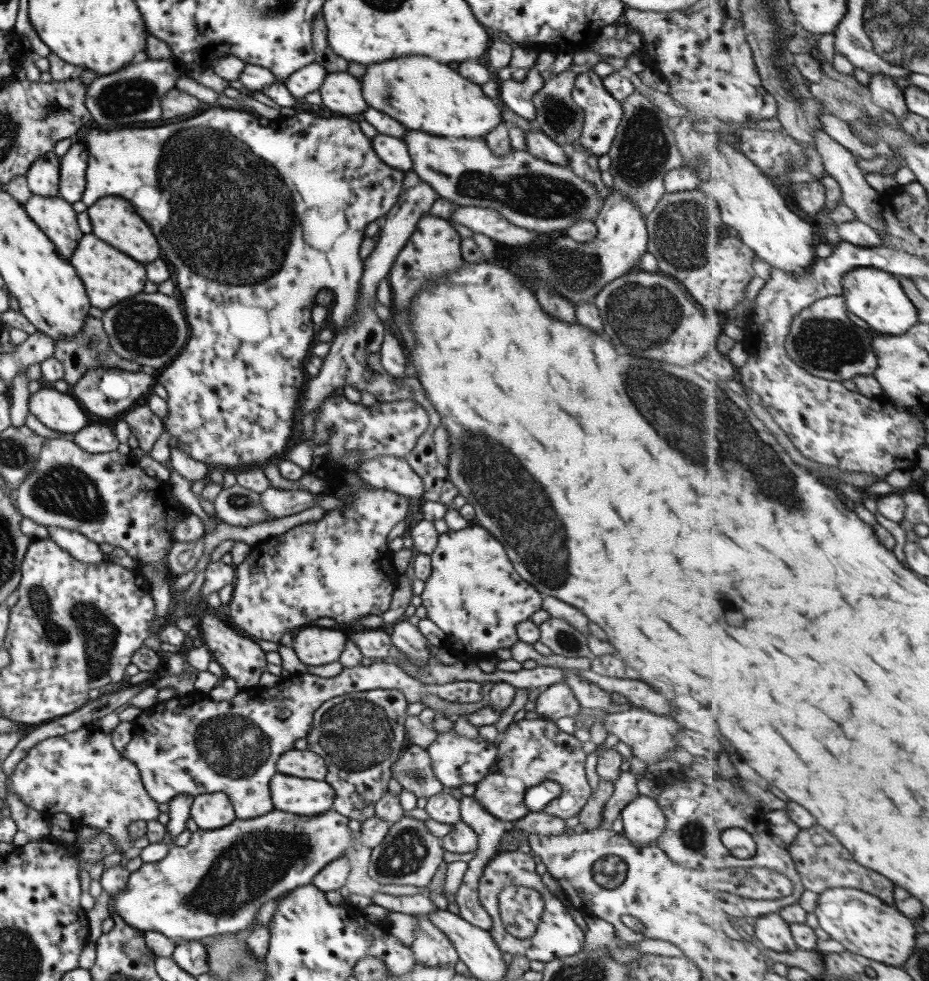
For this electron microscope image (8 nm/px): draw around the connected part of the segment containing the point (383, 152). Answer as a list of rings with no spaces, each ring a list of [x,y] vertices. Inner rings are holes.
[[[378,134],[372,139],[372,143],[376,155],[383,161],[383,164],[403,172],[413,170],[414,162],[410,158],[408,146],[402,140]]]

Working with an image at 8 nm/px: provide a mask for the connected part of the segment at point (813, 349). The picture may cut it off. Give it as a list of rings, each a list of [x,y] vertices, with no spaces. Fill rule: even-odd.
[[[842,293],[829,297],[822,297],[806,308],[794,319],[794,327],[791,330],[790,338],[786,342],[788,352],[791,356],[808,368],[808,371],[815,373],[816,376],[827,378],[828,380],[850,380],[856,376],[875,376],[880,368],[880,357],[876,353],[874,332],[864,330],[858,326],[854,320],[850,319],[850,308],[848,306],[848,297]]]

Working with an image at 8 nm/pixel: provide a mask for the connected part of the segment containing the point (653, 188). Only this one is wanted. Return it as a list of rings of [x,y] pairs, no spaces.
[[[634,89],[622,106],[623,118],[607,153],[612,160],[609,168],[614,182],[612,189],[634,201],[646,216],[666,194],[663,176],[670,170],[683,167],[685,159],[677,148],[674,132],[669,126],[669,116],[654,102]]]

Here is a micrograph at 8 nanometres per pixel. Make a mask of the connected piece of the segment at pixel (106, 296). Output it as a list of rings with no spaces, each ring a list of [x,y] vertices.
[[[91,232],[83,235],[80,239],[69,262],[75,269],[81,283],[84,284],[91,306],[102,310],[112,307],[116,302],[120,302],[128,296],[138,294],[146,282],[146,270],[140,262],[132,260],[124,252],[112,248],[110,244],[98,240]]]

